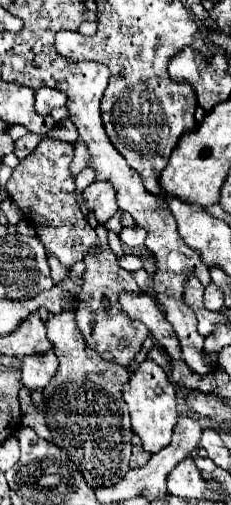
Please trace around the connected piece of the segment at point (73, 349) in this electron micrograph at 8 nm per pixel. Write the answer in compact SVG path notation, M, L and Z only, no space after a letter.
M65 311L65 315L49 315L45 325L55 355L59 357L59 369L53 383L45 387L45 399L39 407L31 407L29 399L23 399L23 391L19 393L23 425L33 427L41 439L63 449L93 489L111 487L127 475L131 459L133 429L121 393L123 383L129 381L129 373L125 367L105 363L85 339L81 339L73 311Z

